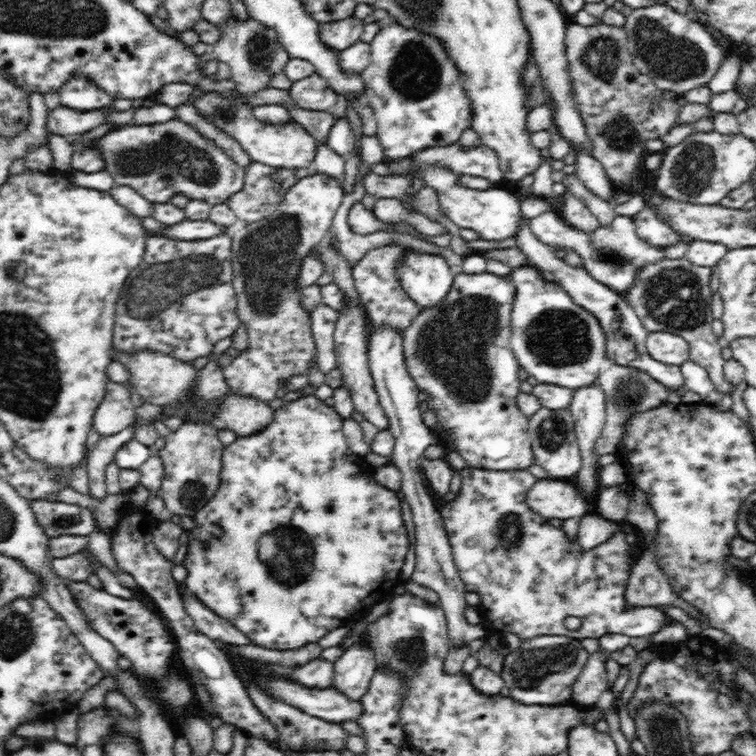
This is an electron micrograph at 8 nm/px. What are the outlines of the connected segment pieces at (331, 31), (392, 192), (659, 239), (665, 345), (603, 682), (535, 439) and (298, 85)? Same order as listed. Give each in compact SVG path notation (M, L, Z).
M354 15L320 24L320 39L334 50L344 50L361 40L364 22Z
M370 172L364 176L364 188L367 194L378 198L395 198L404 200L404 196L410 192L412 179L410 176L400 175L375 175Z
M644 207L640 212L633 216L637 223L637 234L640 235L650 246L662 246L668 248L674 246L676 242L685 240L691 242L692 238L687 237L670 228L670 224L658 217L654 209Z
M652 332L646 342L648 355L652 359L679 367L689 359L690 348L688 342L670 332Z
M604 650L589 655L582 672L572 685L571 703L578 707L592 707L607 689L606 653Z
M540 406L529 418L529 439L535 458L535 464L546 470L546 476L552 480L573 480L581 469L582 457L580 447L577 445L574 419L569 409L552 411L550 408Z
M317 73L308 79L292 82L288 95L292 97L296 106L304 110L334 111L341 108L338 93Z

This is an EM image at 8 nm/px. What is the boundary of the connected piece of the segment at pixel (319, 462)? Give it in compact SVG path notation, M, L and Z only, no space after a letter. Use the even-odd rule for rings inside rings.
M314 394L300 397L294 404L284 404L274 411L274 420L264 430L250 437L237 439L223 450L221 461L221 484L214 496L195 514L195 527L189 531L186 544L187 556L182 564L188 574L184 585L202 604L218 616L230 620L244 632L256 646L272 650L294 650L308 642L318 642L330 630L346 625L346 621L356 613L373 607L379 600L392 596L395 587L401 582L401 570L408 552L408 532L406 531L400 494L384 488L375 479L373 468L363 455L354 454L343 433L344 419L334 408L328 408ZM266 534L274 534L274 542L266 542Z

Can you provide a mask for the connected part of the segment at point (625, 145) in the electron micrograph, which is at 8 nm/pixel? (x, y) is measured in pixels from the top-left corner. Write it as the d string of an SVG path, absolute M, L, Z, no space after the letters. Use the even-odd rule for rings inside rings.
M573 20L566 31L566 58L571 67L573 98L576 98L594 156L602 163L610 180L636 184L646 154L644 142L668 133L675 126L686 101L682 94L660 90L648 75L641 74L628 44L624 27L601 22L580 26Z

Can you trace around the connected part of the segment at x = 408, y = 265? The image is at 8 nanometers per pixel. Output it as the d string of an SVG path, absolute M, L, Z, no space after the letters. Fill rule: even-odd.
M410 253L400 268L402 288L422 309L438 306L453 286L455 275L443 256Z

